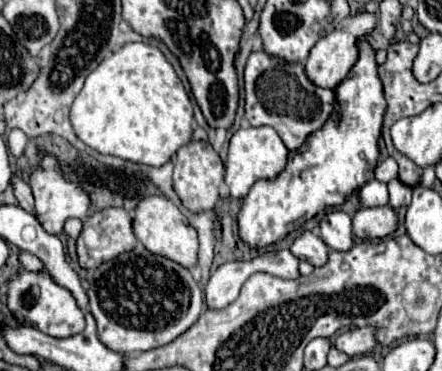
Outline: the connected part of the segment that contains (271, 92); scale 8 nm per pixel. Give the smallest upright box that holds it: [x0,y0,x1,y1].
[245,51,335,151]

